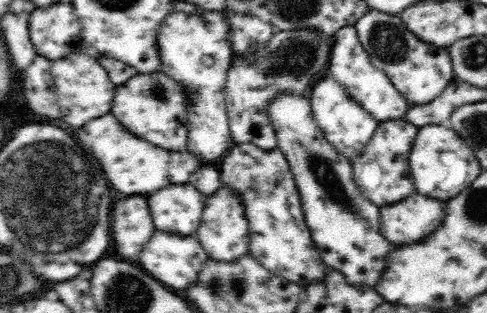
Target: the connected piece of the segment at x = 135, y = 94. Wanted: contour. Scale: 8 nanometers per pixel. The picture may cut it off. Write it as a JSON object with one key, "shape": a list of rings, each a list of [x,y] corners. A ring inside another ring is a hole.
{"shape":[[[162,71],[138,74],[124,82],[116,90],[110,114],[116,116],[126,131],[156,144],[160,149],[187,150],[188,130],[184,122],[187,115],[187,94],[184,93],[184,86]]]}

